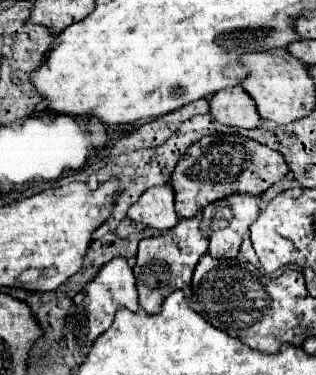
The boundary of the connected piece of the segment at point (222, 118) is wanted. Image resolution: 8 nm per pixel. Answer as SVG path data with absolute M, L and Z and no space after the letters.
M224 88L208 98L210 114L216 122L238 126L238 128L258 128L262 118L254 110L254 100L240 88Z

